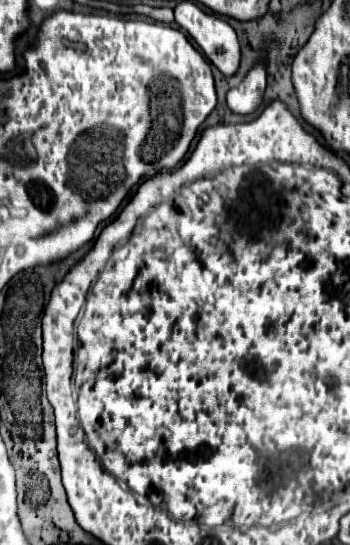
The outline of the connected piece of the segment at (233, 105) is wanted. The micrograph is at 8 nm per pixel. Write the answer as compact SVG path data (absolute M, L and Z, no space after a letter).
M263 63L255 65L243 79L243 83L227 93L227 107L237 115L253 113L263 99L265 79L267 79L265 65Z

